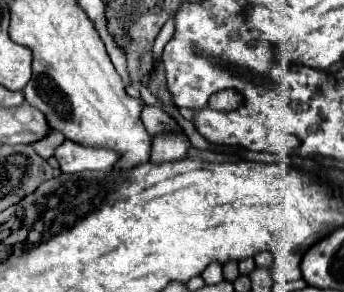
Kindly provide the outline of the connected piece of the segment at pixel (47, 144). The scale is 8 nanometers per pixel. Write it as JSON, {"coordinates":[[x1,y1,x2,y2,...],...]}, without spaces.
{"coordinates":[[49,130,49,134,45,138,41,138,41,142,33,142,29,146,33,146,33,150,37,150,37,154,41,158,51,158,53,156,53,150,65,140,65,136,57,130]]}

